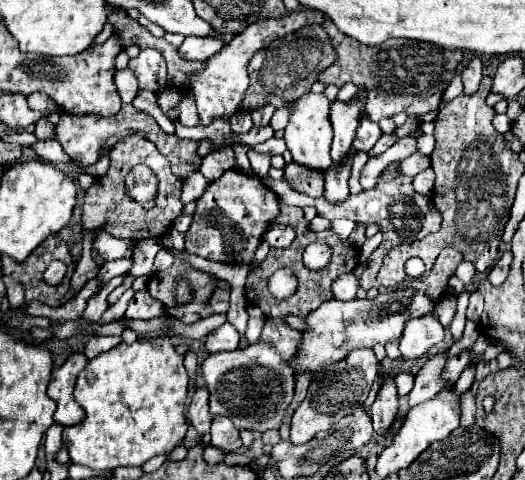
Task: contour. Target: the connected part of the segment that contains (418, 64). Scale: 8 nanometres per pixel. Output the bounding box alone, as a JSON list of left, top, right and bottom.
[318,18,463,122]

